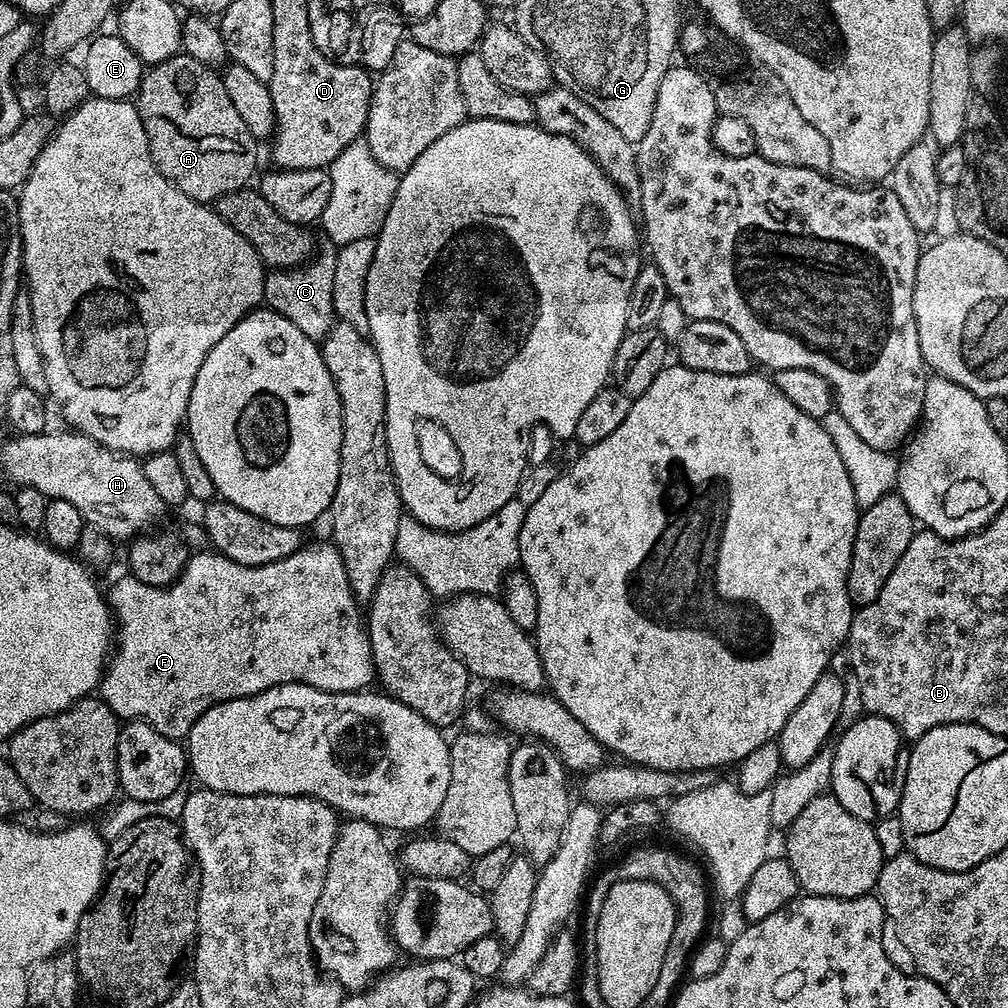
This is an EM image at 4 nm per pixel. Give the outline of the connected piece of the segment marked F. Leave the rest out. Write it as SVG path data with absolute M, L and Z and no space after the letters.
M331 542L305 543L294 554L278 558L278 562L266 562L262 566L242 566L215 550L196 550L189 555L178 579L165 588L146 586L146 582L138 582L138 578L130 574L123 575L106 588L108 607L114 613L114 651L107 661L98 689L99 699L104 700L106 706L110 706L112 713L121 721L141 720L154 726L158 734L171 740L183 741L194 726L194 722L198 722L198 718L202 718L202 714L215 704L237 700L243 696L253 696L279 684L309 684L323 692L358 692L367 689L371 685L368 683L373 683L372 647L368 641L365 621L362 619L362 608L350 590L350 582L346 578L346 566L342 562L340 552Z

